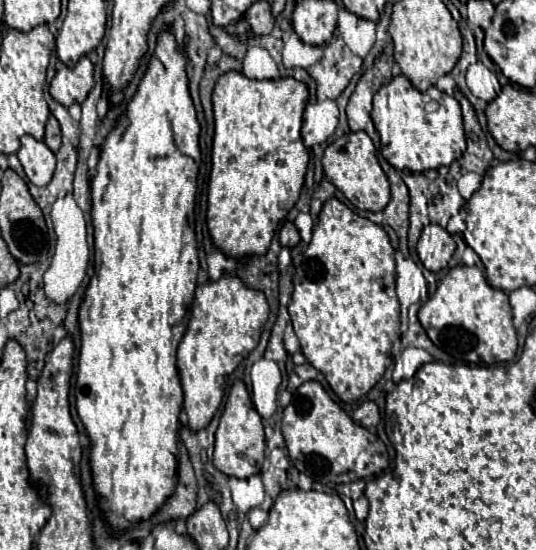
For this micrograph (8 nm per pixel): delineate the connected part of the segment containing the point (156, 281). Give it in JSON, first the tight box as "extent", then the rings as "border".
{"extent":[76,27,200,531],"border":[[[172,27],[164,29],[156,39],[154,55],[148,61],[148,69],[146,69],[144,77],[140,79],[134,97],[128,101],[124,115],[118,117],[116,127],[108,133],[108,137],[104,139],[104,143],[100,147],[96,175],[90,179],[92,225],[94,225],[94,275],[90,279],[86,297],[84,297],[84,301],[80,305],[80,313],[78,313],[78,321],[80,321],[80,329],[82,329],[82,347],[80,347],[80,355],[78,355],[78,375],[76,375],[76,409],[78,409],[80,421],[86,427],[86,433],[94,445],[90,451],[94,489],[100,497],[100,507],[104,509],[112,531],[130,527],[138,519],[150,519],[162,507],[162,503],[174,493],[174,485],[178,481],[176,479],[176,455],[178,455],[178,415],[182,409],[182,385],[180,385],[178,367],[176,367],[176,351],[178,351],[180,339],[188,327],[190,305],[192,305],[194,289],[196,289],[196,275],[200,269],[196,235],[194,235],[194,229],[190,227],[194,199],[196,199],[196,177],[198,177],[198,165],[200,165],[200,145],[198,145],[200,123],[196,119],[196,109],[194,109],[194,103],[192,103],[190,91],[188,91],[186,63],[188,63],[188,59],[184,53],[184,45],[176,43]]]}

